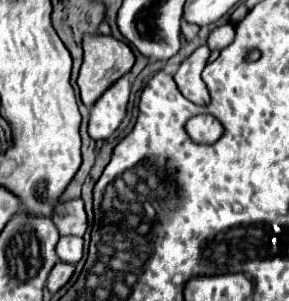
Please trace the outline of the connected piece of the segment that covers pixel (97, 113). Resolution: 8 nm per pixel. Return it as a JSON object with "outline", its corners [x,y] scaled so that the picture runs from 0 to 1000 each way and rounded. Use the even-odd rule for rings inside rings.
{"outline":[[[450,249],[408,262],[318,355],[304,442],[325,468],[367,468],[436,389],[450,322]]]}

